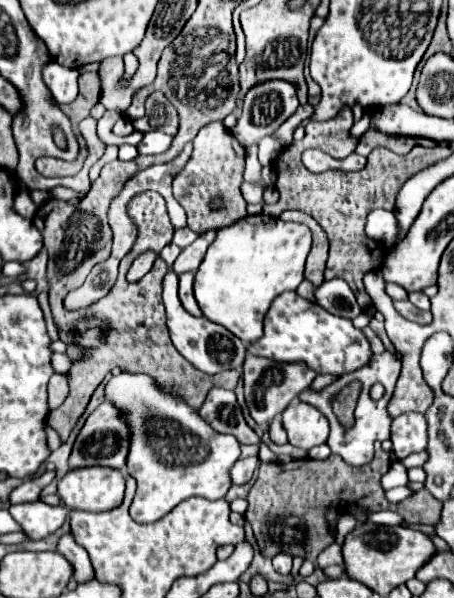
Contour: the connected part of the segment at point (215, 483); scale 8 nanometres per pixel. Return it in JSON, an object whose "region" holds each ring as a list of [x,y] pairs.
{"region":[[[120,371],[108,381],[104,401],[120,411],[130,429],[126,473],[138,483],[130,507],[132,519],[154,523],[188,497],[224,499],[230,489],[230,469],[240,457],[236,437],[214,431],[178,393],[160,389],[148,375]]]}

